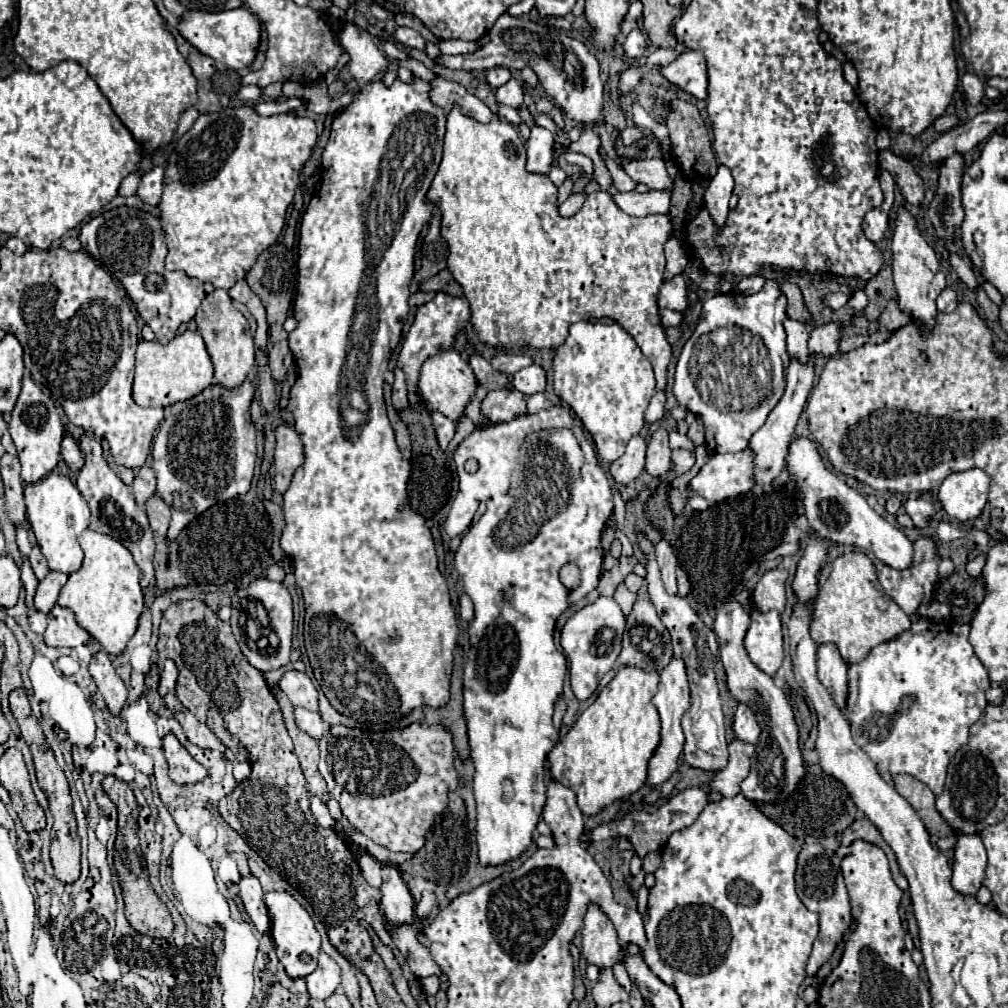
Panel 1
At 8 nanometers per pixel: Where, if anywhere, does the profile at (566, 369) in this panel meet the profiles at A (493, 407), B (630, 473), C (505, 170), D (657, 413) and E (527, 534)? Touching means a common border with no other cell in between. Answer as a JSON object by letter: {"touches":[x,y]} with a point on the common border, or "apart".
{"A":"apart","B":{"touches":[624,450]},"C":{"touches":[641,350]},"D":{"touches":[648,406]},"E":{"touches":[573,414]}}

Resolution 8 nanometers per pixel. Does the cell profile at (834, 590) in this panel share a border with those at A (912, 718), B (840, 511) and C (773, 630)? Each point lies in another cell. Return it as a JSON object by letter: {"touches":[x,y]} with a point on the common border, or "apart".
{"A":{"touches":[881,643]},"B":{"touches":[867,553]},"C":"apart"}

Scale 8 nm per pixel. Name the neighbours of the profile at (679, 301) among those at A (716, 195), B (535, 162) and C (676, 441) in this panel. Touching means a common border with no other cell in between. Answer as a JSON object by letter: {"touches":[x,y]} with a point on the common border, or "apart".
{"A":"apart","B":"apart","C":"apart"}

